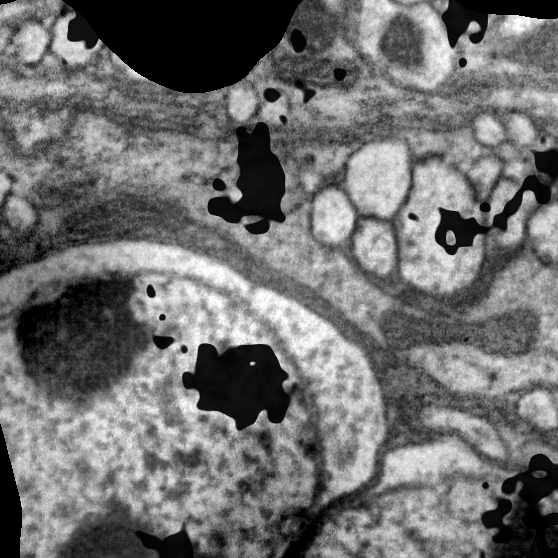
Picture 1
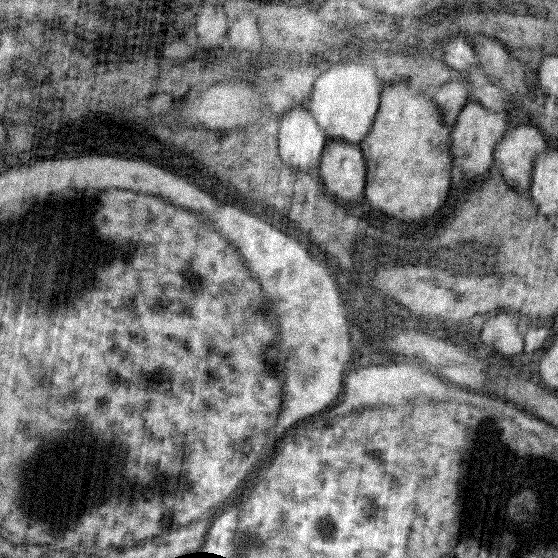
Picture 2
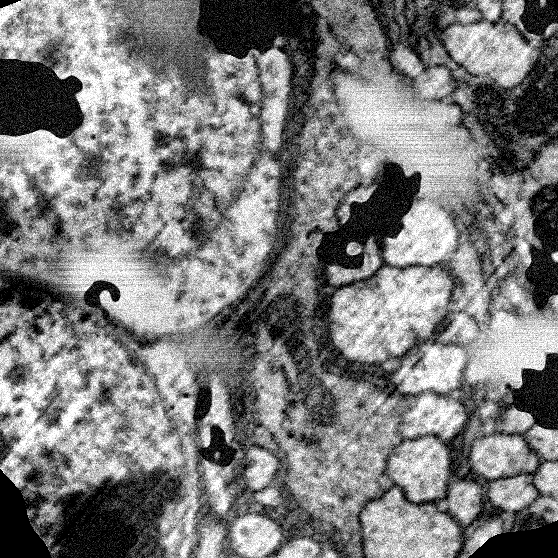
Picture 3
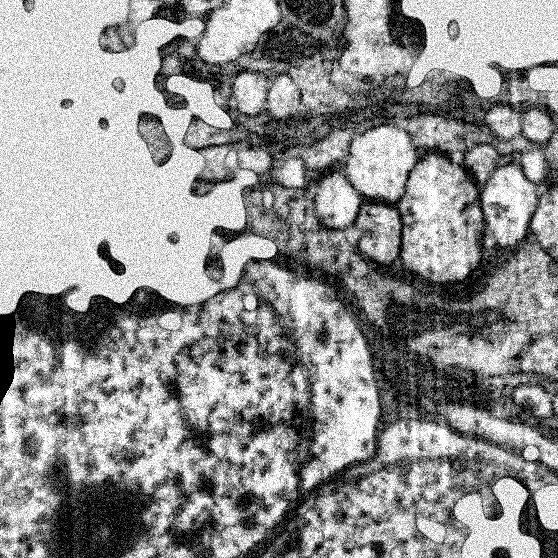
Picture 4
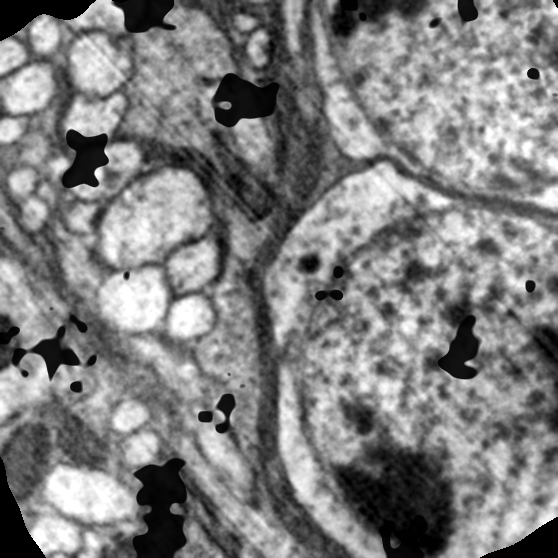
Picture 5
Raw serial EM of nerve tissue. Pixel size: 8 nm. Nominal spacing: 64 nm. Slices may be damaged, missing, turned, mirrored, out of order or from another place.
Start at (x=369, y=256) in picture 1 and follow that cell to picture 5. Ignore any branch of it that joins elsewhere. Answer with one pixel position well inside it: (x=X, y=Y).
(x=194, y=265)

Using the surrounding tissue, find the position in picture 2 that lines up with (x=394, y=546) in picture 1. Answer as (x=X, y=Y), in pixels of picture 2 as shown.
(x=355, y=467)

